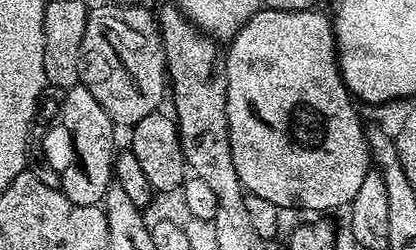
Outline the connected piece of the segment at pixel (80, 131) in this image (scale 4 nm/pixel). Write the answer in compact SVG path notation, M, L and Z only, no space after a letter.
M89 94L95 108L89 108L83 102L69 102L69 97L64 95L61 100L63 111L63 128L71 135L71 144L75 147L75 156L79 160L71 160L61 168L61 191L69 202L77 202L81 206L90 204L102 205L107 195L107 189L113 183L113 161L117 155L115 148L116 125L111 123L109 114L101 110L101 102Z

